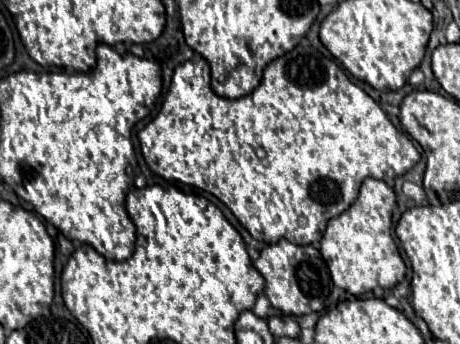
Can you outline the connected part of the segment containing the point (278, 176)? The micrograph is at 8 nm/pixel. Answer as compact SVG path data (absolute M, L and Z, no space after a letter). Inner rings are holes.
M302 40L290 54L286 54L282 58L276 58L264 70L264 78L262 78L260 86L252 94L248 94L248 96L244 96L240 100L222 98L222 96L216 96L212 92L212 88L210 88L210 66L208 66L208 62L204 58L194 58L194 60L188 60L188 62L176 66L168 96L164 98L158 116L138 134L140 148L142 148L142 154L144 154L144 160L148 164L148 168L154 174L162 176L164 180L182 182L182 184L196 186L200 190L206 190L206 192L214 194L220 202L224 202L232 210L232 214L240 220L240 224L256 240L274 244L280 238L286 238L288 242L300 244L300 246L312 244L314 240L320 240L324 230L326 230L328 220L340 216L344 210L348 210L354 204L354 200L358 196L358 188L360 188L364 178L374 176L378 180L392 180L392 178L404 176L420 160L420 152L416 150L416 146L412 144L412 140L406 134L402 134L400 130L394 128L394 124L388 120L384 110L362 88L358 88L356 84L352 84L348 80L348 76L344 74L344 70L338 64L334 64L330 58L318 58L310 50L312 50L310 44L306 40Z

